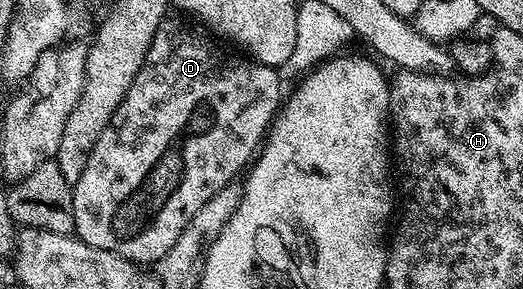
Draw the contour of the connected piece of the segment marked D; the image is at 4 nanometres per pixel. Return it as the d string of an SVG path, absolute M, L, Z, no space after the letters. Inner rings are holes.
M169 19L162 20L131 89L127 89L119 109L115 109L115 113L103 129L103 133L99 133L99 137L95 141L95 149L91 149L87 169L83 169L83 177L79 177L79 181L72 184L73 212L75 213L73 230L77 238L82 239L83 242L92 247L113 251L125 259L133 260L138 265L146 265L145 263L153 265L157 260L164 257L175 245L176 239L188 225L189 219L193 218L195 213L203 208L204 203L215 193L219 193L219 189L223 189L228 183L234 182L241 170L243 170L242 172L246 170L247 164L254 158L258 148L262 146L263 140L266 138L267 132L283 103L281 83L277 80L276 75L278 72L272 66L259 63L252 57L240 59L237 55L228 55L216 43L218 40L212 34L206 33L207 35L204 35L197 27L188 27L185 23L171 23L170 21Z

